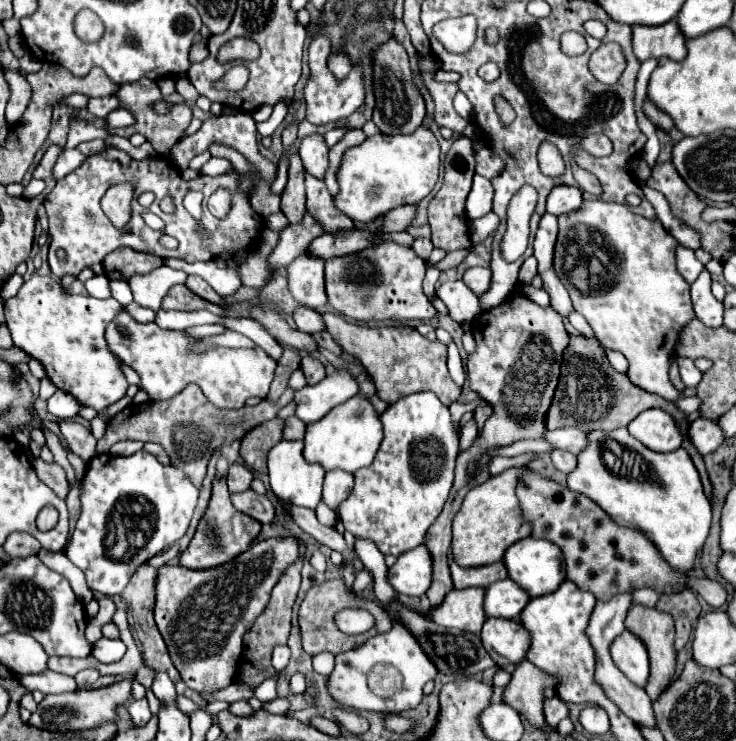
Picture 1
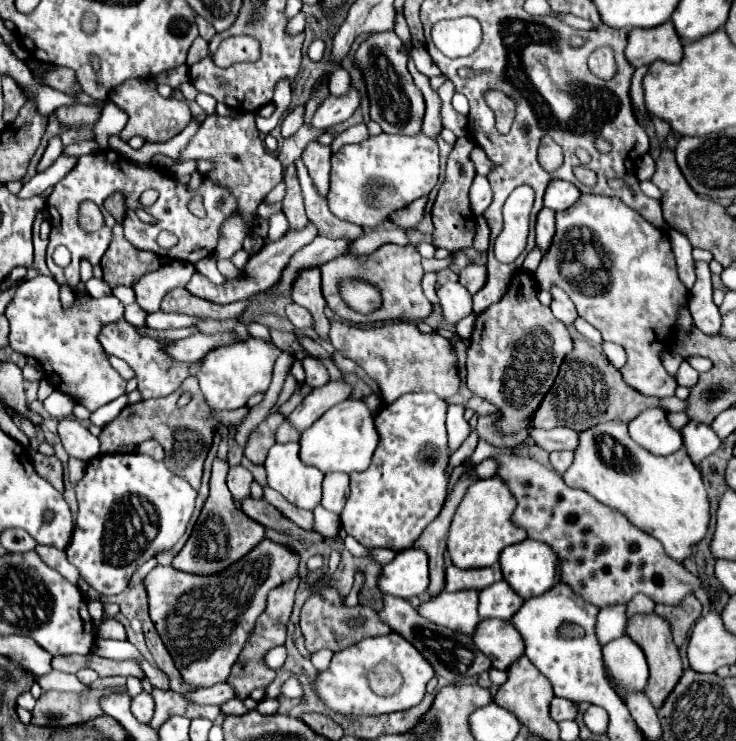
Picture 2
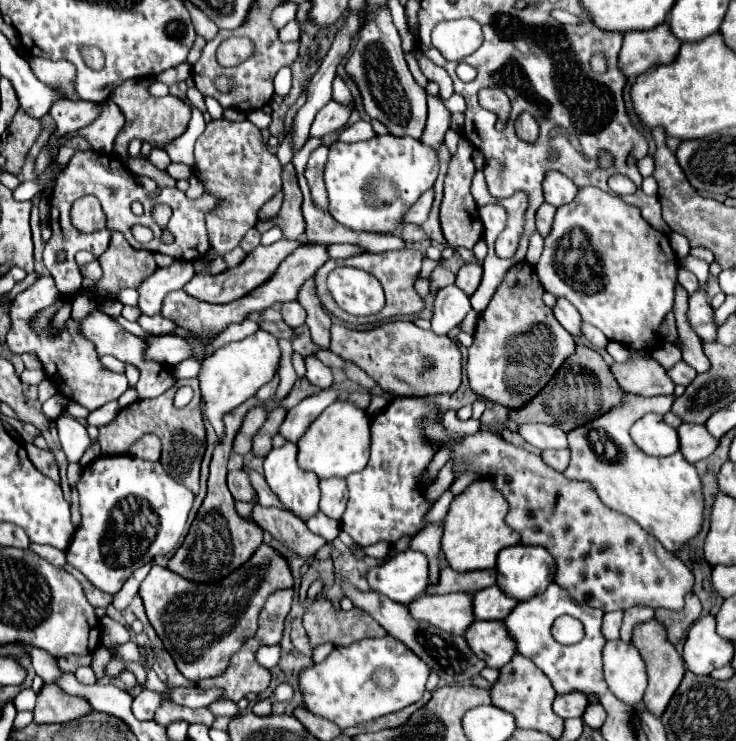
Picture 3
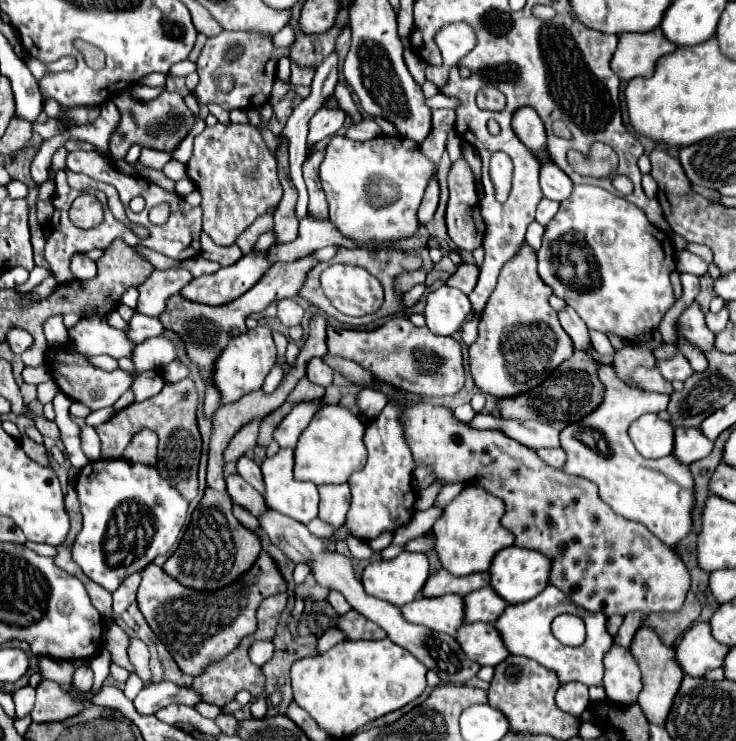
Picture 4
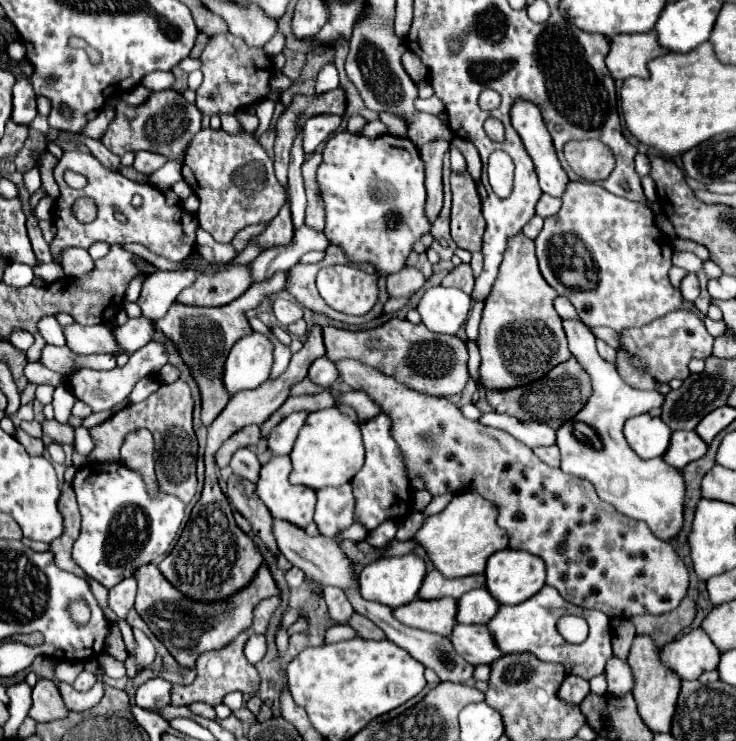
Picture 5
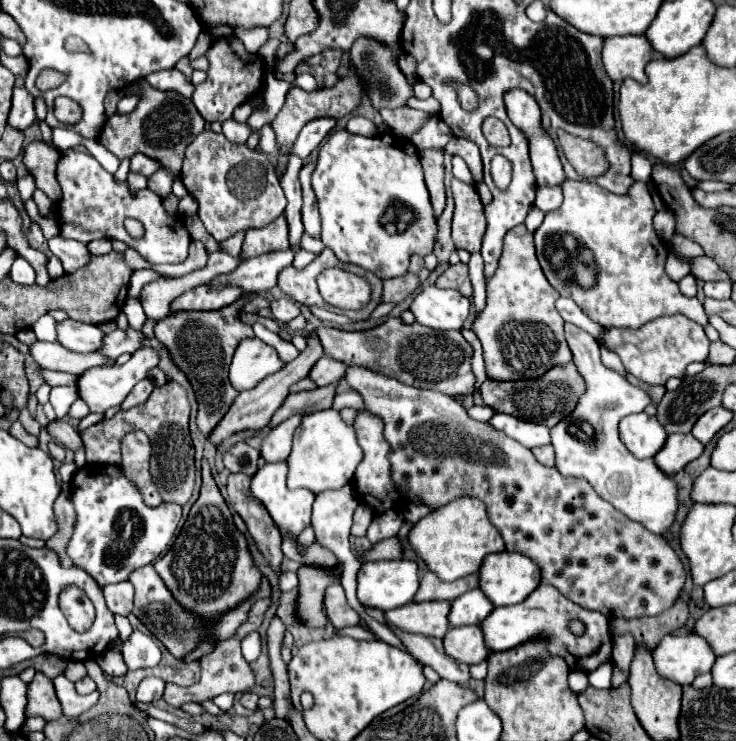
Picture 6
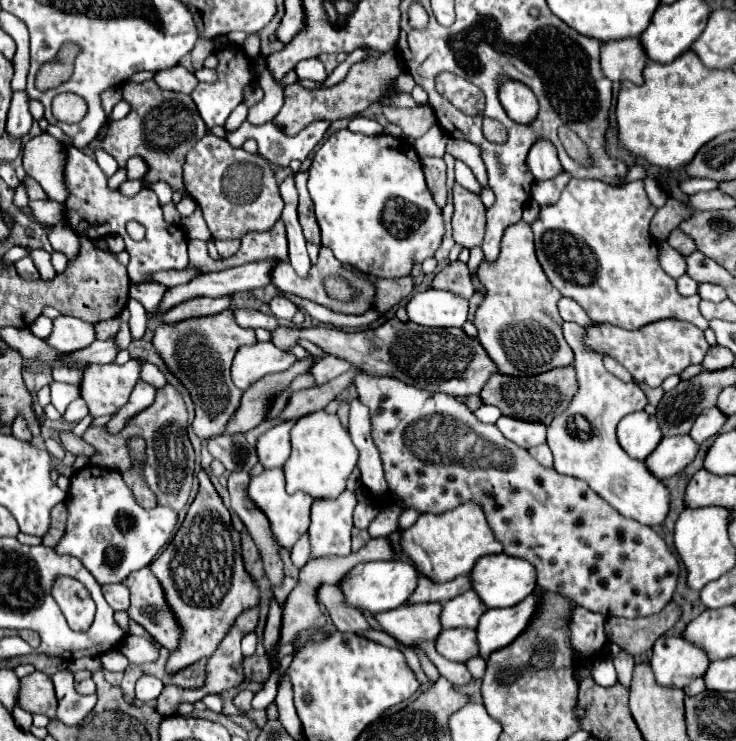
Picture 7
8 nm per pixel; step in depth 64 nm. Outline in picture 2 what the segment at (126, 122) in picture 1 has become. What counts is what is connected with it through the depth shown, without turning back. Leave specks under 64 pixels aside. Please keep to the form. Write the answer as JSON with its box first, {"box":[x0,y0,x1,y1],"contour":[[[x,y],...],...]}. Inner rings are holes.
{"box":[94,104,128,150],"contour":[[[108,104],[102,110],[102,116],[94,126],[94,140],[100,144],[100,150],[108,150],[108,136],[118,134],[126,126],[126,122],[128,122],[128,114],[116,104]]]}

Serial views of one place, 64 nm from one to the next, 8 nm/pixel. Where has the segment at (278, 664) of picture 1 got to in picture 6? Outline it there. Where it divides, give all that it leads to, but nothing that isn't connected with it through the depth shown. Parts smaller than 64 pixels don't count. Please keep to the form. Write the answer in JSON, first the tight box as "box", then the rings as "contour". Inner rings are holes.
{"box":[242,632,262,662],"contour":[[[252,632],[248,634],[244,640],[242,640],[242,654],[248,662],[254,662],[262,652],[262,640],[260,640],[260,634],[258,632]]]}

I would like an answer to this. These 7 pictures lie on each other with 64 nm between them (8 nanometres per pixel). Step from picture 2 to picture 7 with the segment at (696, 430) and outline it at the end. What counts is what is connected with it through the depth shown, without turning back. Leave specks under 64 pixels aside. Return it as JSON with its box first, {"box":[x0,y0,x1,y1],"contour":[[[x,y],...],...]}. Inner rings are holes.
{"box":[646,436,698,480],"contour":[[[670,436],[658,444],[658,448],[646,458],[646,464],[656,476],[660,476],[660,480],[664,480],[682,472],[682,468],[694,460],[696,452],[698,444],[690,436]]]}

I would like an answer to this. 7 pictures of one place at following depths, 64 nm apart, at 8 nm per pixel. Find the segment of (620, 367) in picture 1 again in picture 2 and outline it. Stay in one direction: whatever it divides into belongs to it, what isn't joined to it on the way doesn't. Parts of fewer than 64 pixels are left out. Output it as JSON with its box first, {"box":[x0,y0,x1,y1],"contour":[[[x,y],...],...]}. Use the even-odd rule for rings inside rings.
{"box":[602,344,626,368],"contour":[[[602,344],[606,358],[614,364],[614,368],[622,368],[626,364],[626,352],[618,344]]]}

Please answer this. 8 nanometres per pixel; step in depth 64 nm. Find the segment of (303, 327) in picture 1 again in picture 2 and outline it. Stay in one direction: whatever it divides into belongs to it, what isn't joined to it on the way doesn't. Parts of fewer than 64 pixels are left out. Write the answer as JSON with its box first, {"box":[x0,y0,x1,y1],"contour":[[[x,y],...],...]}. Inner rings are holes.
{"box":[286,302,314,330],"contour":[[[294,302],[286,306],[286,316],[288,316],[290,322],[296,326],[296,330],[306,330],[306,328],[312,328],[312,326],[314,326],[312,314],[310,314],[306,308],[302,308],[302,306],[294,304]]]}

